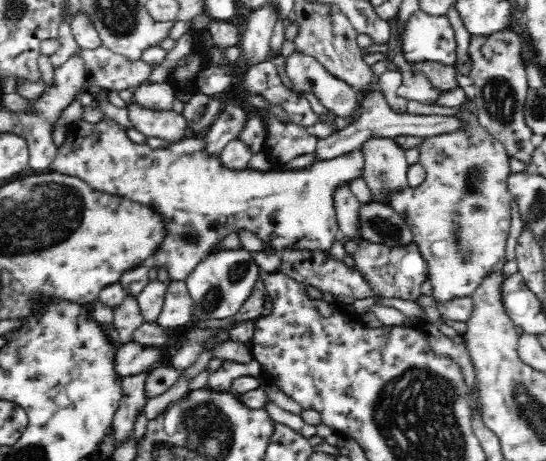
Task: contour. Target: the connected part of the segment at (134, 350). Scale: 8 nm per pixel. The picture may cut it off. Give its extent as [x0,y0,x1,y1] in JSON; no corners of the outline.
[113,340,165,377]

